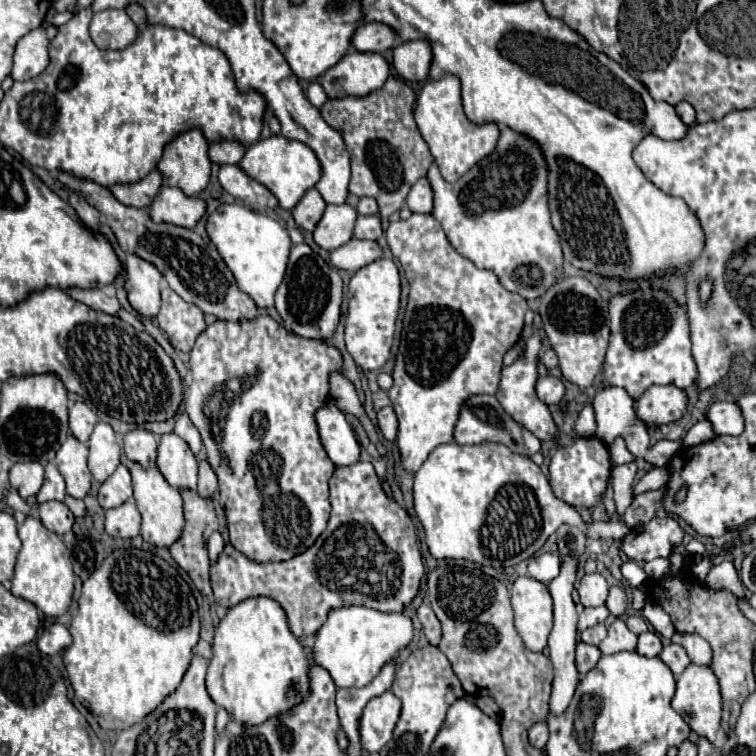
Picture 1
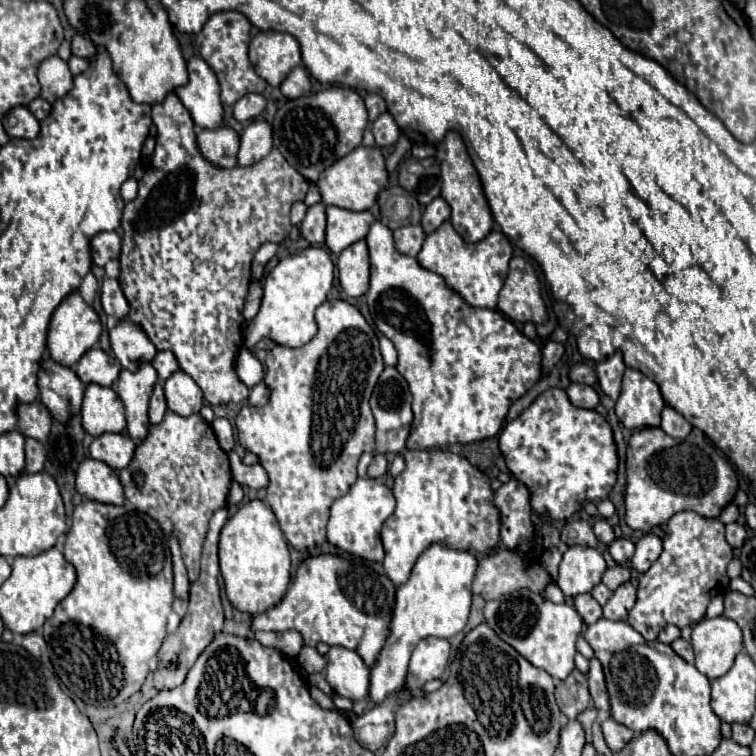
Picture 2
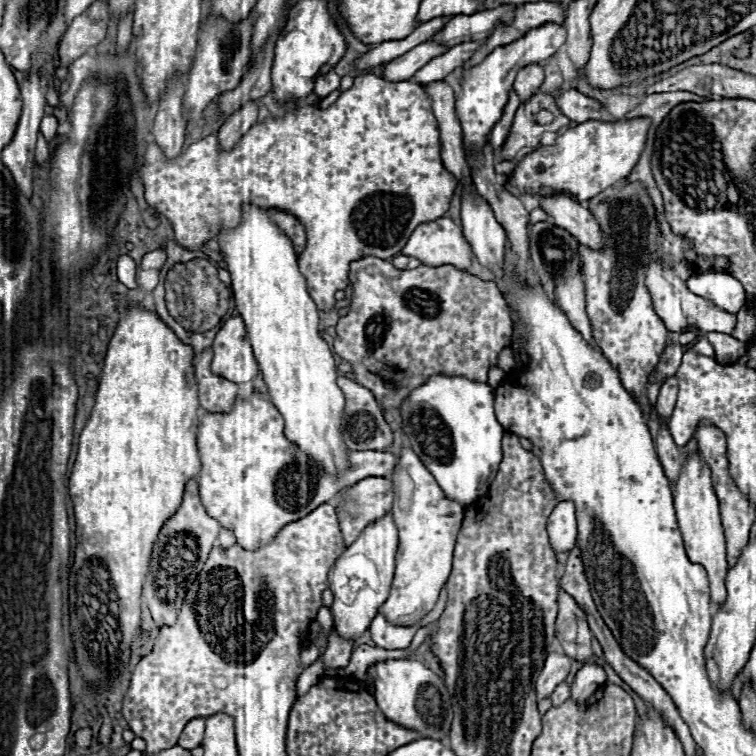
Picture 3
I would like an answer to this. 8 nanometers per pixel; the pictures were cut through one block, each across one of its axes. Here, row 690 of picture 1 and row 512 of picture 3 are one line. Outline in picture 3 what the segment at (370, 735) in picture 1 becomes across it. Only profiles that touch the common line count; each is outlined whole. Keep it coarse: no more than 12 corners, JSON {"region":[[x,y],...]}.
{"region":[[370,522],[334,562],[334,628],[360,638],[386,602],[398,528]]}

